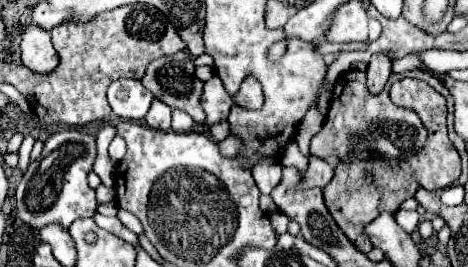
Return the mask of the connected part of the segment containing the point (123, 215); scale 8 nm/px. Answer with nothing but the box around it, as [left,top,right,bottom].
[117,207,143,233]

